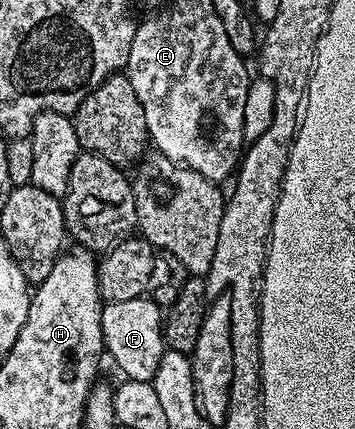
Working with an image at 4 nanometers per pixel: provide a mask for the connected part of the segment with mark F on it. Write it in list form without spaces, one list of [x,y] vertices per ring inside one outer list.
[[[142,296],[123,301],[108,301],[101,309],[100,326],[105,350],[128,381],[150,382],[165,353],[162,335],[163,310],[152,297]]]

